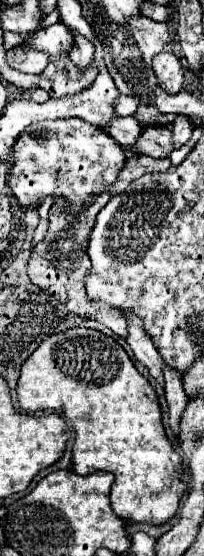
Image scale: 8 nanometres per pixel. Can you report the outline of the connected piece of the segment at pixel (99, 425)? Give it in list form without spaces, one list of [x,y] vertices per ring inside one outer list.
[[[73,327],[45,339],[21,365],[17,381],[17,401],[23,411],[63,411],[75,429],[73,471],[89,475],[93,471],[109,471],[115,475],[111,485],[111,509],[125,521],[147,521],[161,525],[178,512],[179,499],[187,485],[181,481],[181,457],[171,447],[163,423],[157,395],[151,383],[135,369],[125,349],[109,335]]]

